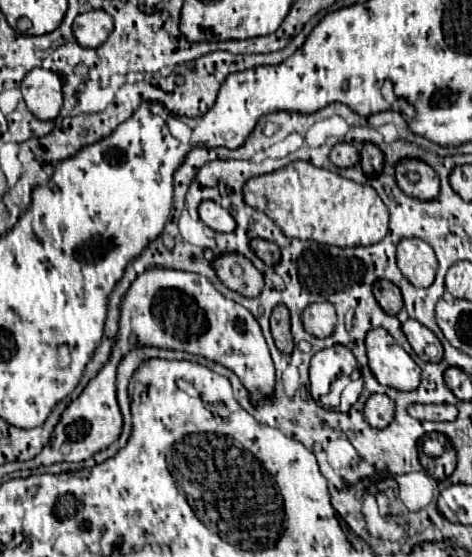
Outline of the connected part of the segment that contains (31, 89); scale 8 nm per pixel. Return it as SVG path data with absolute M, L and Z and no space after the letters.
M33 68L21 82L23 100L29 112L39 120L55 120L59 116L63 94L61 78L45 68Z

